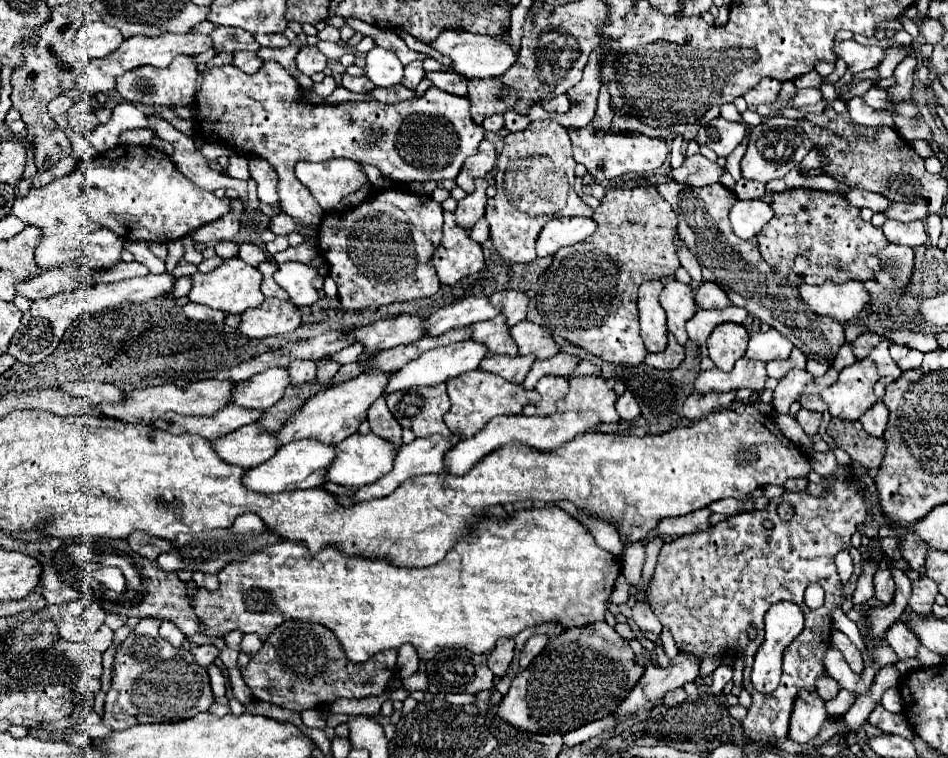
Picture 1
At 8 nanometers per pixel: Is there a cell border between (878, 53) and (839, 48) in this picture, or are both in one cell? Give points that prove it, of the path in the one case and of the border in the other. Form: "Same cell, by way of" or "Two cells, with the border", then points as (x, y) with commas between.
Same cell, by way of (859, 56)

